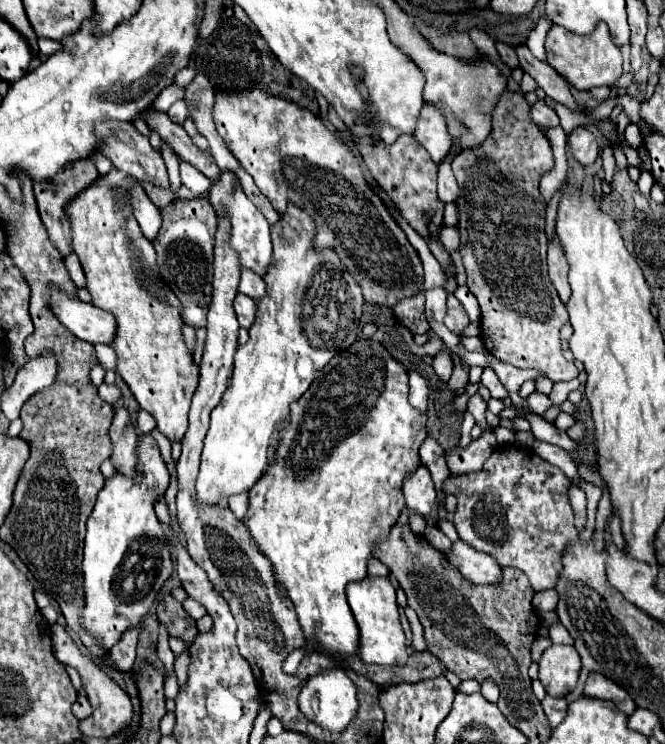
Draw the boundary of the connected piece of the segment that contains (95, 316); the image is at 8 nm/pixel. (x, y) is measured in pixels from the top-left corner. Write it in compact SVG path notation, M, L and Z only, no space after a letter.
M60 290L52 292L52 310L60 322L84 342L112 344L116 336L116 318L112 318L112 314L94 304L84 304L78 298L64 296Z

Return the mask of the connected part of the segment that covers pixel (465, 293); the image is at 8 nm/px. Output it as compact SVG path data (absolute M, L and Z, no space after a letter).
M460 286L454 296L456 296L456 298L462 302L462 306L466 308L466 312L468 312L468 316L470 316L470 322L478 322L478 320L480 320L478 300L476 300L474 294L468 290L468 286Z

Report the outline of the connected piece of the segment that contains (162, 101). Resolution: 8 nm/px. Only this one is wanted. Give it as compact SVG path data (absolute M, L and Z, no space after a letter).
M168 86L168 88L164 88L164 90L152 100L152 108L160 110L160 112L168 112L168 108L170 108L176 100L182 100L182 94L184 94L184 88L180 88L180 86Z

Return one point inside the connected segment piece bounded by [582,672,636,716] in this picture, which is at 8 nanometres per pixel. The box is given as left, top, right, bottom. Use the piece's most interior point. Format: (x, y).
(597, 686)

